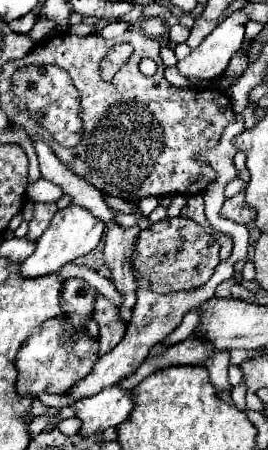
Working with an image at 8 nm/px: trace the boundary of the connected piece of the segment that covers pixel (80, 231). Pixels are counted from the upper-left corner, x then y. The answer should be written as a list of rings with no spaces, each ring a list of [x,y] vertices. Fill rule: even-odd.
[[[68,206],[64,210],[58,210],[54,214],[50,226],[46,228],[46,232],[36,242],[34,254],[18,264],[20,266],[20,276],[22,278],[38,278],[38,276],[58,272],[64,264],[74,262],[76,258],[80,258],[80,256],[88,254],[90,250],[94,250],[98,246],[100,238],[102,238],[102,232],[104,232],[102,222],[98,218],[94,218],[86,208]]]

